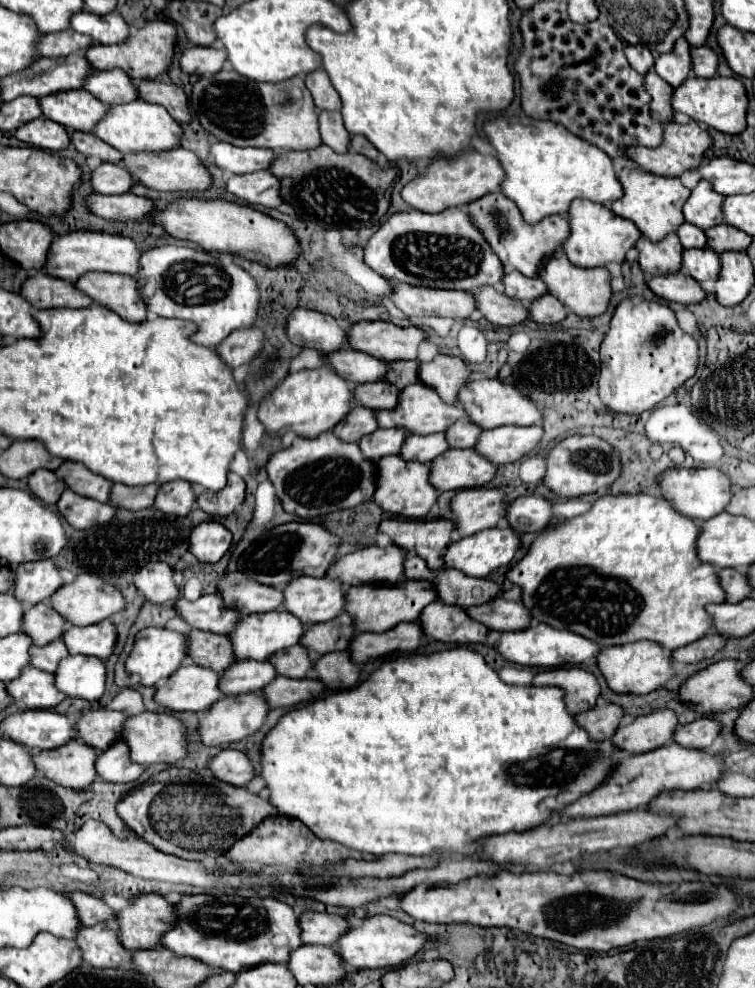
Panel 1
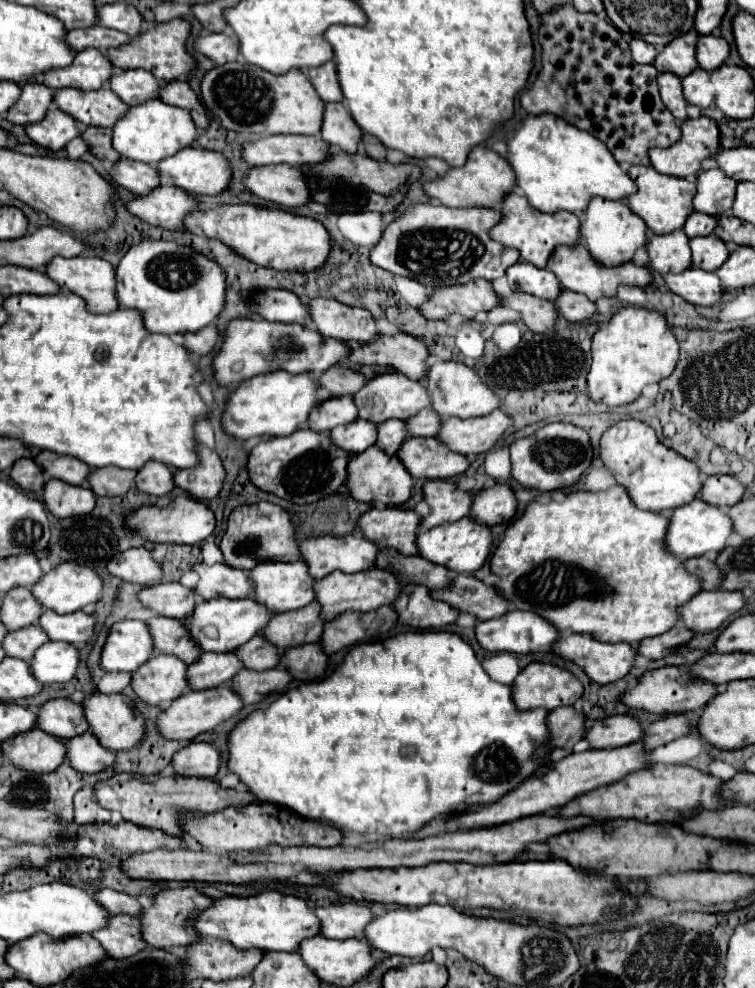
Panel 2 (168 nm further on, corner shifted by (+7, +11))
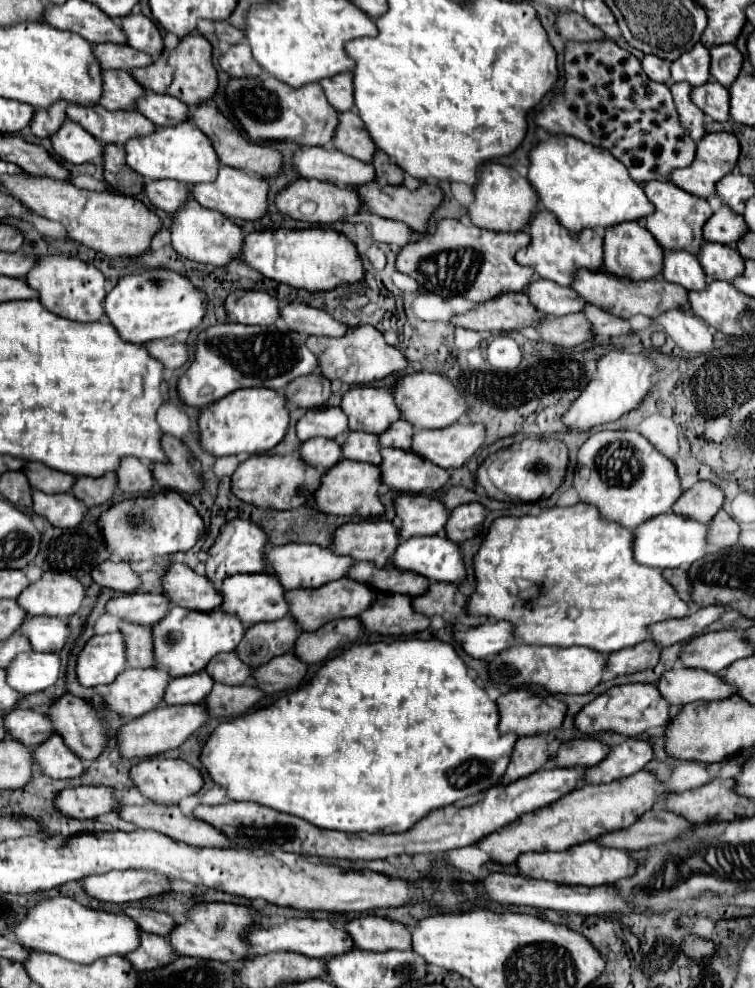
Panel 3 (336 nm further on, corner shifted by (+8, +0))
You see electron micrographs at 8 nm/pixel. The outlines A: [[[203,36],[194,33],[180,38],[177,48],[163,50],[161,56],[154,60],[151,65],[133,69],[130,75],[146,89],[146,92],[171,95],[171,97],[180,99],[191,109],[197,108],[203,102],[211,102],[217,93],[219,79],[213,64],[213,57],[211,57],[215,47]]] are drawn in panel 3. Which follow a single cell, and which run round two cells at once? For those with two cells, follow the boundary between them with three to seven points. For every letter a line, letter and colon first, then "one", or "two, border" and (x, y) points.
A: one

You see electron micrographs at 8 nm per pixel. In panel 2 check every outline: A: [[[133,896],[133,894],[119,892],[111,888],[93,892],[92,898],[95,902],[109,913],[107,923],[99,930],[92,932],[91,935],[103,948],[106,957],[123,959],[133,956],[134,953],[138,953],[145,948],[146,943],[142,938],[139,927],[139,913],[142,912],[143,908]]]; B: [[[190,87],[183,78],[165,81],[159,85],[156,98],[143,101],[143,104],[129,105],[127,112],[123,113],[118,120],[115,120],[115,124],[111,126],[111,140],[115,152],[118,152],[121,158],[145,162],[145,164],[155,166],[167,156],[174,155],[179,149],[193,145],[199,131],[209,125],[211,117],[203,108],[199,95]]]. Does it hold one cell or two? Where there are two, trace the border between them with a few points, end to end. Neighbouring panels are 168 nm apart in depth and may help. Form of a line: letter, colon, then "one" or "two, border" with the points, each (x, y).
A: two, border (109, 915), (127, 913), (138, 916)
B: two, border (157, 96), (165, 103), (185, 109), (199, 130)

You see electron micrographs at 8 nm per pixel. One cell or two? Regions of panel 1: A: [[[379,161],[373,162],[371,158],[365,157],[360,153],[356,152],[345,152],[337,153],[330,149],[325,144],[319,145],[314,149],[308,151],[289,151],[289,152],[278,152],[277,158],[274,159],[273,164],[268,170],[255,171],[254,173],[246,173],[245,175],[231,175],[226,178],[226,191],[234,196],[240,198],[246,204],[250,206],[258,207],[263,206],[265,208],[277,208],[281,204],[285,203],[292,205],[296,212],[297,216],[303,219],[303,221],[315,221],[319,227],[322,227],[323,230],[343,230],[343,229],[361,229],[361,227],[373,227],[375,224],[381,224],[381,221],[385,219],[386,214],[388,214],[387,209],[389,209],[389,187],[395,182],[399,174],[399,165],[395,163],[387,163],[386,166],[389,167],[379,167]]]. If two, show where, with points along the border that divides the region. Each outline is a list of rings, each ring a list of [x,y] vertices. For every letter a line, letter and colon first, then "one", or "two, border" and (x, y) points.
A: two, border (267, 170), (280, 183), (280, 197), (284, 202)

